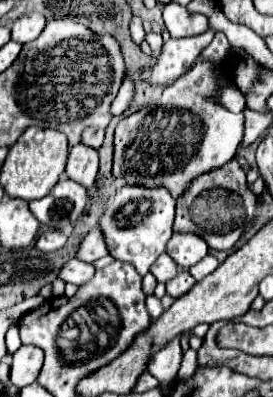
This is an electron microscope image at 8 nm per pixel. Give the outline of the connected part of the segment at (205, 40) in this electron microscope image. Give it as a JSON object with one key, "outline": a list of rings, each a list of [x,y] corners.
{"outline":[[[208,29],[204,35],[198,35],[198,37],[168,39],[162,51],[154,57],[152,65],[140,69],[140,79],[148,85],[168,87],[194,65],[198,55],[212,41],[212,35],[214,31]]]}

